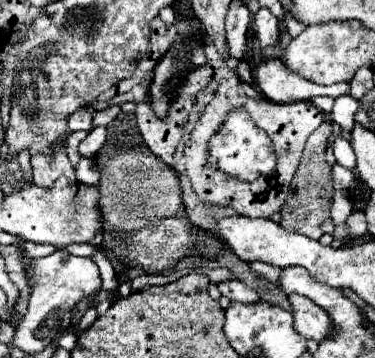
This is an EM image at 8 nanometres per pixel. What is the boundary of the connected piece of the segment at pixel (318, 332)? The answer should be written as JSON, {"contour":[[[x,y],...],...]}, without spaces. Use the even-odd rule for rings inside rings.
{"contour":[[[288,296],[294,316],[294,330],[300,332],[304,338],[314,338],[316,342],[322,342],[332,334],[332,322],[330,316],[316,306],[312,300],[304,296]]]}

